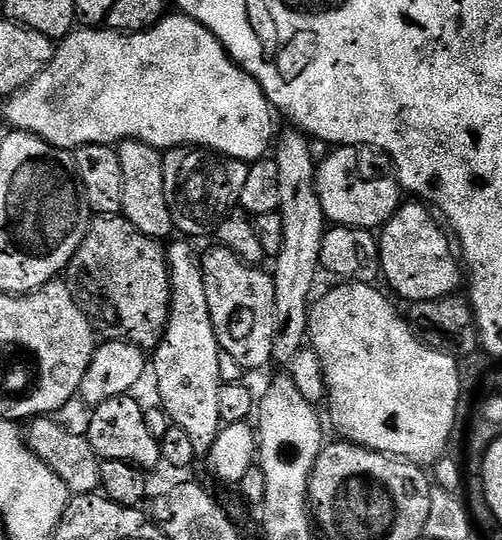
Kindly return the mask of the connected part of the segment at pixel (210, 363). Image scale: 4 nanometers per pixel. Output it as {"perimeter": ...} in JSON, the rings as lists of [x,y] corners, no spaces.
{"perimeter":[[[174,239],[165,246],[171,279],[170,318],[163,339],[152,353],[152,373],[158,376],[158,397],[173,424],[184,427],[192,439],[195,454],[209,454],[224,422],[220,419],[220,355],[212,315],[208,315],[208,295],[204,295],[204,275],[199,254],[191,242]]]}

